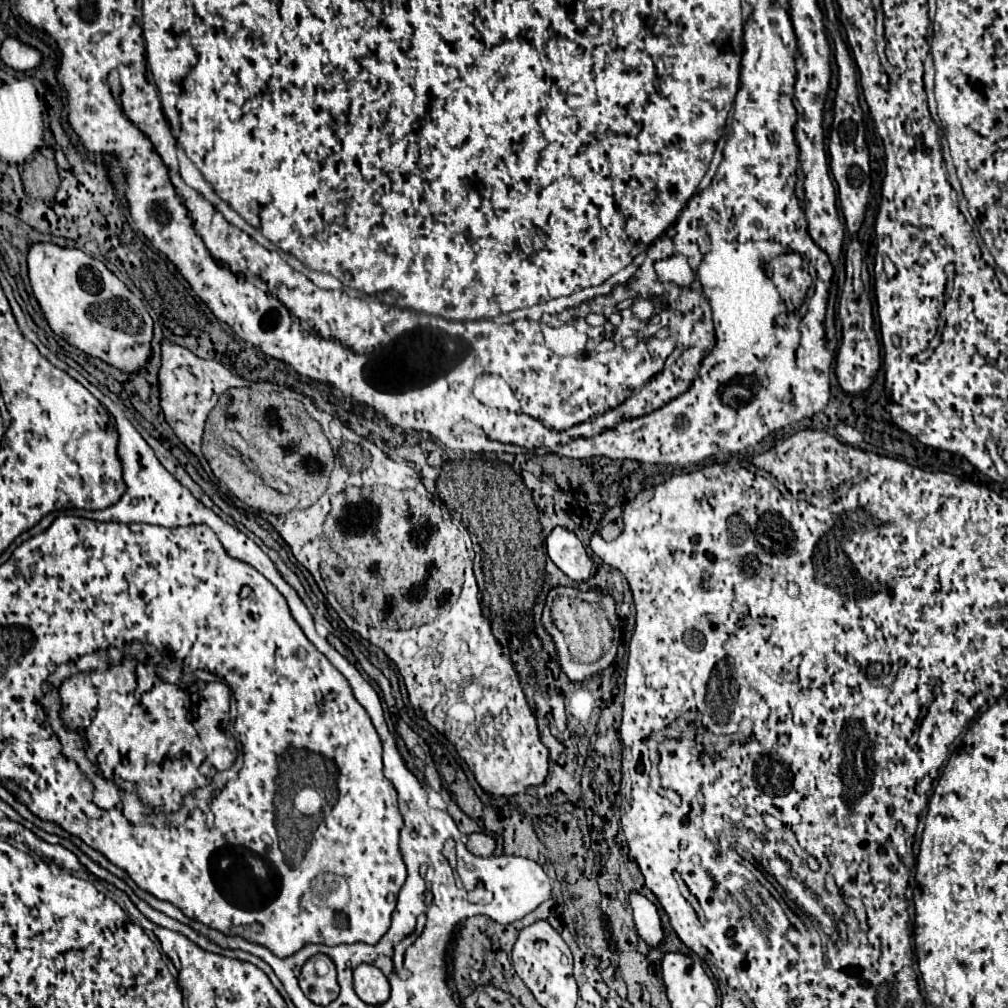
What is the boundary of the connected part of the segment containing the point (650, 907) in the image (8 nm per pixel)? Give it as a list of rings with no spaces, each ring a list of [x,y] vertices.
[[[631,893],[629,903],[633,907],[633,919],[635,919],[635,927],[641,939],[655,947],[663,939],[663,929],[661,929],[657,907],[639,893]]]

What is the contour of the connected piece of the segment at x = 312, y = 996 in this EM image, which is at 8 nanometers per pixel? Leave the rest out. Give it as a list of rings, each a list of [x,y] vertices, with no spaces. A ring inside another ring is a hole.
[[[315,955],[313,959],[309,959],[301,969],[299,985],[301,985],[301,991],[305,993],[305,997],[309,1001],[313,1001],[315,1005],[333,1003],[337,999],[337,995],[339,995],[337,971],[335,971],[333,961],[327,955]],[[317,961],[327,965],[327,973],[323,973],[323,975],[317,973],[317,969],[315,969]]]

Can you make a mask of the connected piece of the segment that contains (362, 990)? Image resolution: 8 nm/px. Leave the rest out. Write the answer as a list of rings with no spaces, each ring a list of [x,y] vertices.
[[[359,965],[353,971],[353,983],[357,997],[367,1005],[383,1005],[389,999],[389,981],[373,965]]]

